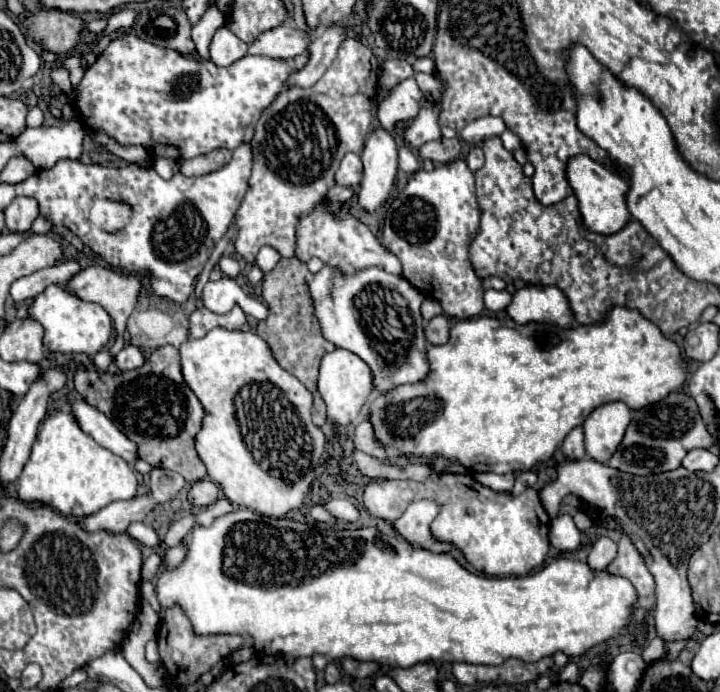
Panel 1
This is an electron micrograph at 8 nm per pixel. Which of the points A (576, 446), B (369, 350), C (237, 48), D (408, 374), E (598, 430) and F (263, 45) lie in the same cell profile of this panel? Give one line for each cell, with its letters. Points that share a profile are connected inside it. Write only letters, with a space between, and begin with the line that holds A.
A
B D
C
E
F

